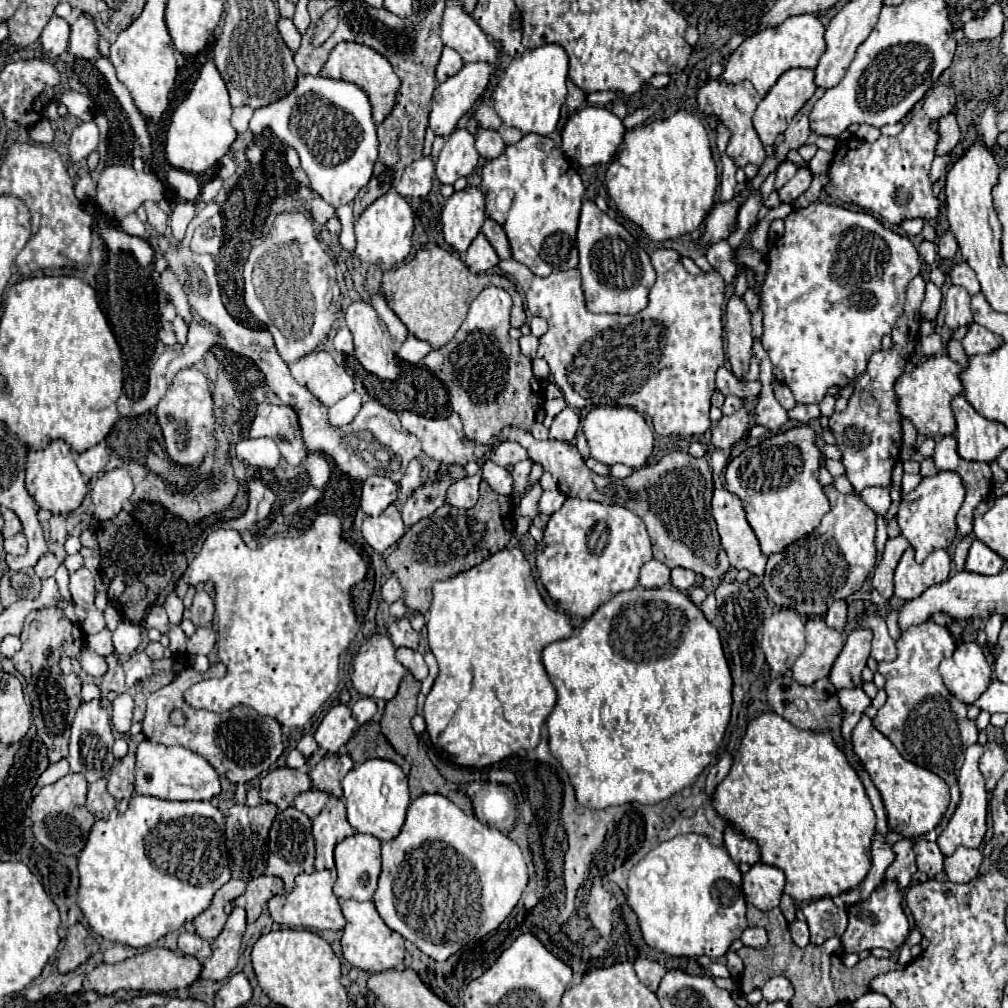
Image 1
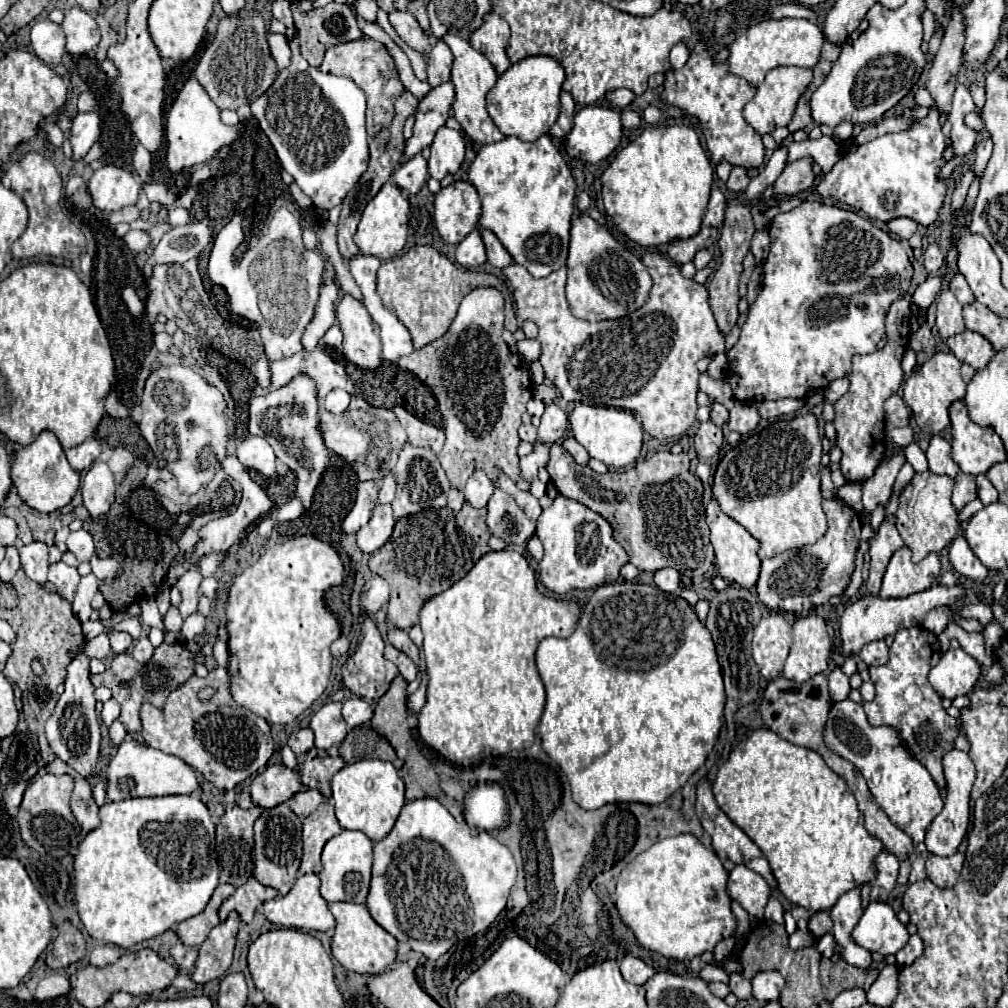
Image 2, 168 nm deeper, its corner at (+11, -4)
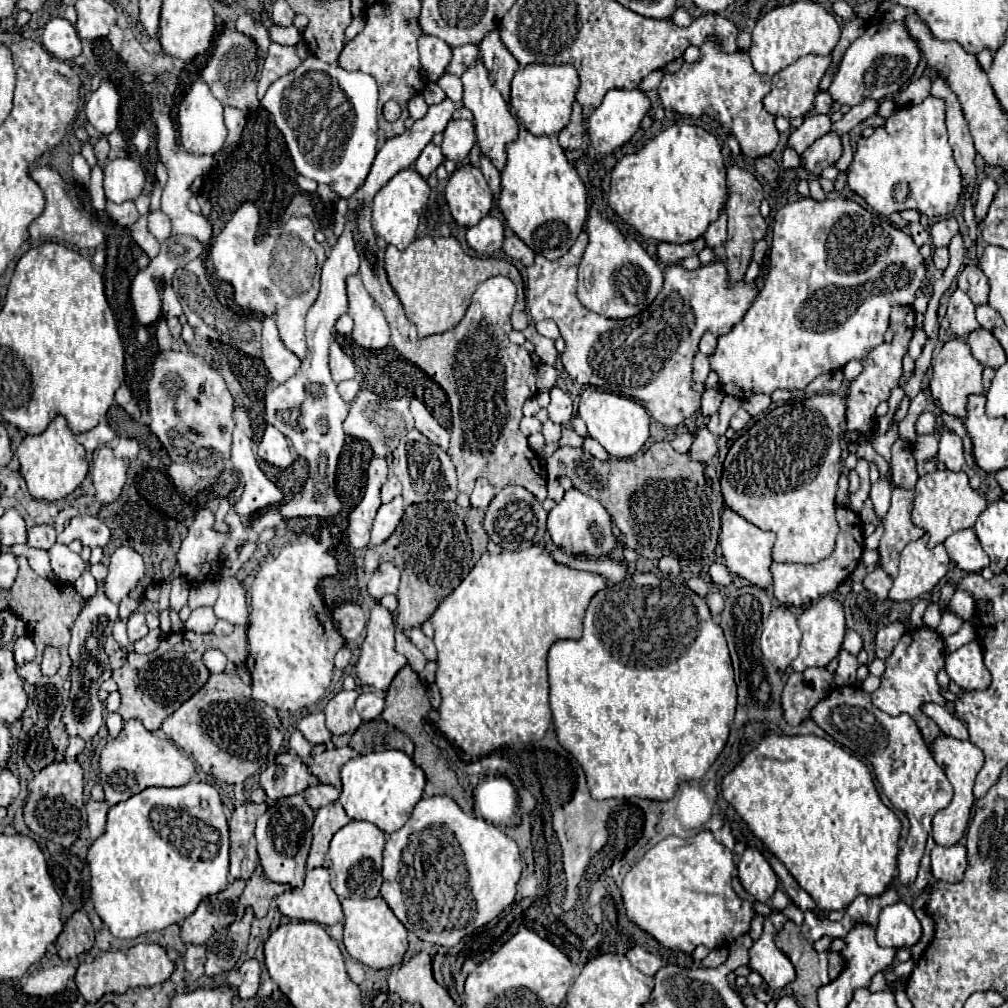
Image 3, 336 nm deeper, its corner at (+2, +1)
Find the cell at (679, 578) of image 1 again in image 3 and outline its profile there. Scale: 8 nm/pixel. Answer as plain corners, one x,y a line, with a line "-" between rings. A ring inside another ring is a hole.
667,556
667,558
661,558
659,560
659,570
663,572
663,574
681,574
681,566
679,566
679,560
675,560
675,558
671,558
671,556

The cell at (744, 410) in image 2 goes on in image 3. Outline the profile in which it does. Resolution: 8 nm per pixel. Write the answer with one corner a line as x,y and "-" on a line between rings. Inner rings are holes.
739,408
735,414
733,414
733,418
731,418
731,428
735,428
735,430
743,430
749,422
751,422
751,414
745,410
745,408

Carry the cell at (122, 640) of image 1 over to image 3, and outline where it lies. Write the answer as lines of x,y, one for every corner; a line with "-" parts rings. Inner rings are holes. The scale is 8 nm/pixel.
135,612
135,614
131,614
131,618
129,618
129,622
127,622
127,634
129,634
129,642
133,644
133,642
137,642
137,640
141,640
143,636
147,636
147,624
145,624
145,616
143,616
143,612

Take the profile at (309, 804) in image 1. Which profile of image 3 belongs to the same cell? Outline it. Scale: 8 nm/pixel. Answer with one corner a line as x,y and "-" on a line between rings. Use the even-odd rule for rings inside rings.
317,784
317,786
311,786
303,792
303,798
305,802
313,808
313,810
319,810
331,802
335,802
339,798
339,790
329,786
329,784

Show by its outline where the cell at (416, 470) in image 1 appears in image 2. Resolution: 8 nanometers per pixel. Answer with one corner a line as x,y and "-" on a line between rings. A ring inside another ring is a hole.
386,475
378,493
378,503
392,503
394,501
394,493
396,493
396,481
394,475

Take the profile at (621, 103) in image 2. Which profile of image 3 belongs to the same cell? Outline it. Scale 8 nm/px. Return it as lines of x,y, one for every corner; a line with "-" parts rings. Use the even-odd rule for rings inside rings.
655,70
655,72
651,72
637,88
641,90
641,92
649,92
649,90
657,90
659,88
659,82
661,82
661,76
663,76
663,72
661,70

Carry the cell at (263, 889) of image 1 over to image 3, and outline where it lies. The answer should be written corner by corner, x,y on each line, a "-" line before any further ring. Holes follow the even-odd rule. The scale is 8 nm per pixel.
257,868
253,872
253,876
249,878
249,882
247,882
247,888
243,890
243,894
239,898
239,904
241,904
241,908
251,906
253,912
255,912
255,916
263,918
267,914
267,910
269,910
271,898
282,894
289,888
290,886
287,884
271,882
265,876
265,872
261,868

